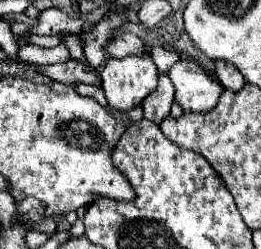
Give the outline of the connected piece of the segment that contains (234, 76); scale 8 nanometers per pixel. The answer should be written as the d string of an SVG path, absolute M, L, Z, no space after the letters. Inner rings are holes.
M215 61L215 73L217 73L217 79L221 81L221 85L229 91L239 91L243 89L245 85L245 79L243 75L239 73L239 69L231 63L225 63L225 61Z

